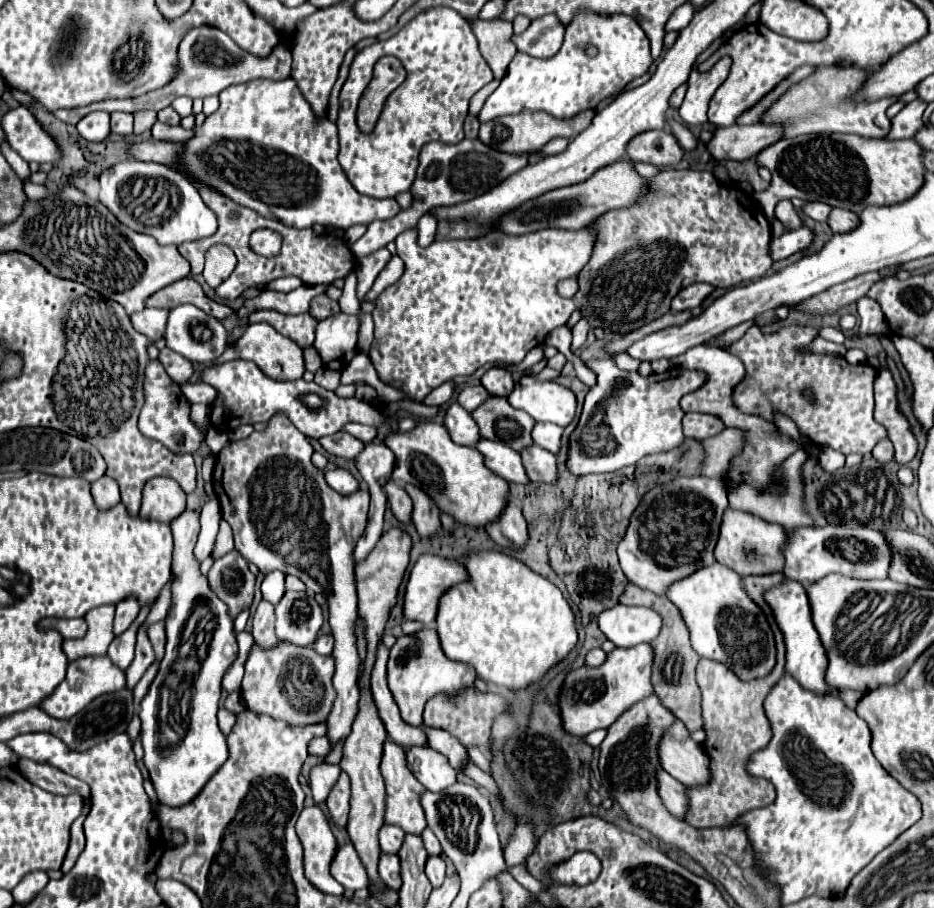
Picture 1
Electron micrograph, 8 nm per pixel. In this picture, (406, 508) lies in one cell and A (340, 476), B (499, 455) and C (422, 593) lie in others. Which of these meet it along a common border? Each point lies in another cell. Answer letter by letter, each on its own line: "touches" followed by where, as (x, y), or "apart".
A: apart
B: apart
C: apart

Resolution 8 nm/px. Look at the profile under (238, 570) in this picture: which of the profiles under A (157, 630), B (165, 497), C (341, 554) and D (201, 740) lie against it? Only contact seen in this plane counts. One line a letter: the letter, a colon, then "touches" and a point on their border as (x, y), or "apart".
A: apart
B: apart
C: touches (241, 555)
D: touches (218, 597)

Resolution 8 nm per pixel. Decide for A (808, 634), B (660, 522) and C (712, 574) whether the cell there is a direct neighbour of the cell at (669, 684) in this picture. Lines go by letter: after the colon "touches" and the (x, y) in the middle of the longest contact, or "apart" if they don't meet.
A: apart
B: touches (645, 589)
C: touches (684, 624)

